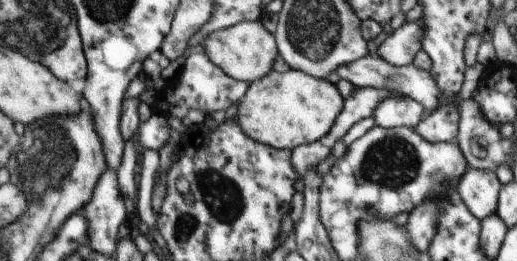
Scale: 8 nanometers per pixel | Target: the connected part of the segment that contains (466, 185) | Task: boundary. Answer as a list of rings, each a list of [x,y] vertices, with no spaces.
[[[467,168],[457,193],[479,221],[495,213],[501,184],[494,171]]]

